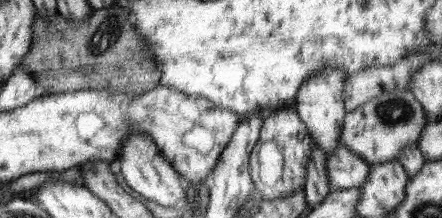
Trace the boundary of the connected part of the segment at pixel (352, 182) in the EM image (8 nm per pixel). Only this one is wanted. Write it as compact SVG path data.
M338 147L326 158L326 177L331 191L360 188L371 165L360 160L347 148Z

